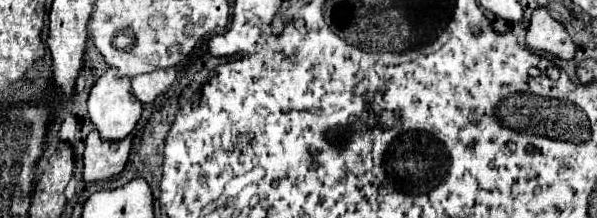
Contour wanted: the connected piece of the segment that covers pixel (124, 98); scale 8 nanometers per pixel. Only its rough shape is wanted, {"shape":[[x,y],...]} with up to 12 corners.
{"shape":[[108,69],[88,113],[102,139],[130,135],[142,117],[130,79]]}

